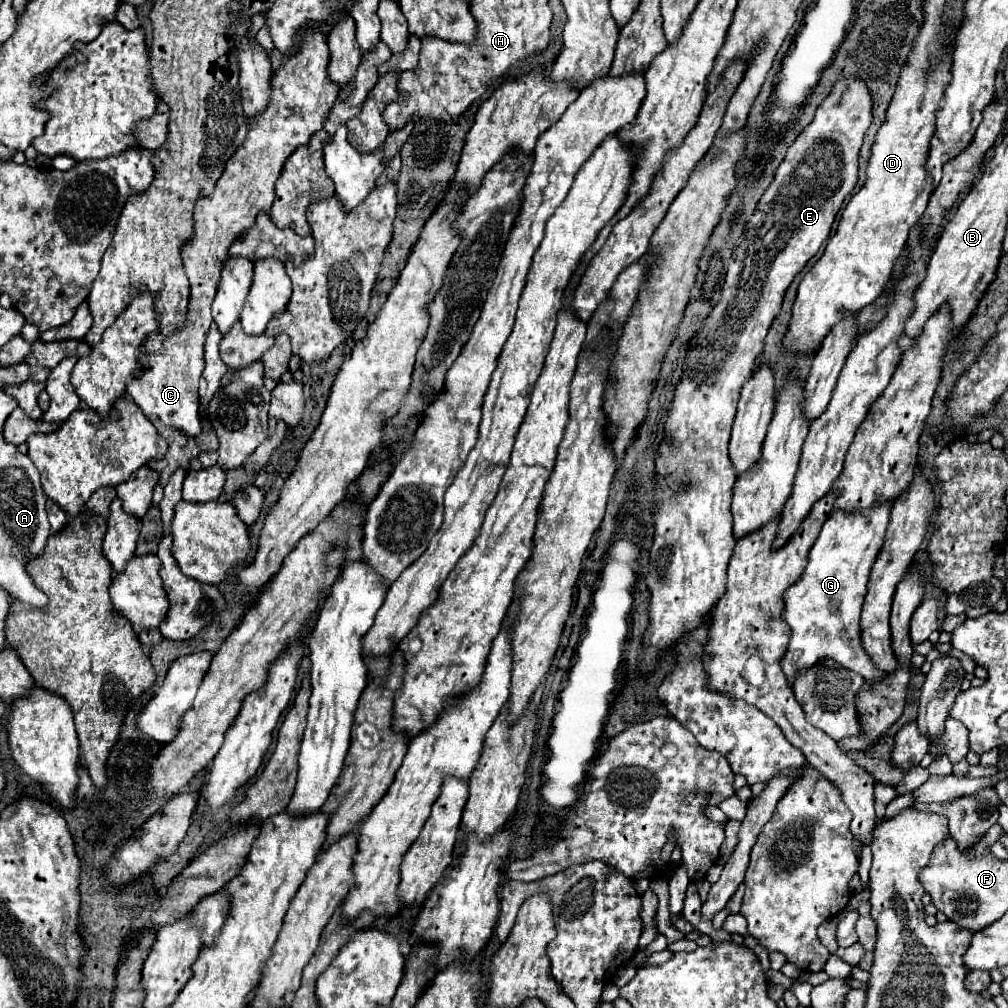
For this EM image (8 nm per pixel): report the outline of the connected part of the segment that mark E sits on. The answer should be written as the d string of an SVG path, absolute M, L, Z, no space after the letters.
M847 76L835 82L831 94L819 104L813 122L789 146L785 160L779 164L775 172L775 180L761 196L757 210L749 218L745 232L739 238L739 244L729 262L721 300L717 302L713 312L705 318L703 328L691 340L689 354L685 356L683 362L683 378L677 384L677 392L665 422L665 440L661 442L659 456L657 456L659 498L657 498L657 510L653 514L655 538L649 556L651 564L645 578L651 590L651 606L649 606L651 626L645 634L645 654L641 656L645 662L643 670L655 664L657 656L665 646L673 646L685 632L699 626L703 616L725 592L727 564L735 546L733 526L731 526L733 516L729 514L729 510L731 510L733 484L737 480L737 472L729 458L727 446L731 436L731 424L735 418L737 398L741 392L739 388L741 384L745 384L745 380L755 368L757 356L763 352L763 338L767 336L773 318L779 314L787 286L793 282L795 274L803 270L807 260L827 240L833 220L845 196L851 194L851 190L857 184L859 148L863 144L863 136L873 118L871 110L873 110L873 102L871 102L869 86L863 80Z

